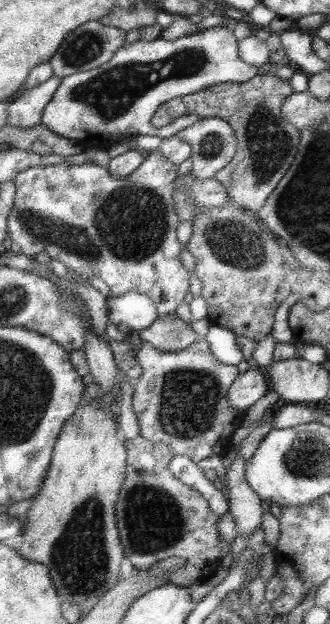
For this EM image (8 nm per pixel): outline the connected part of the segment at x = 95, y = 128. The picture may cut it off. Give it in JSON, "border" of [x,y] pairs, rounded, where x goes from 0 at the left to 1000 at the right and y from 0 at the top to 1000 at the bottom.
{"border":[[[655,42],[612,46],[524,64],[497,64],[485,58],[455,61],[448,67],[415,64],[370,72],[324,99],[315,99],[315,104],[209,119],[176,130],[176,138],[158,149],[158,157],[127,175],[118,199],[188,221],[215,223],[224,228],[248,224],[248,234],[261,239],[324,240],[367,221],[442,215],[479,218],[491,223],[579,202],[603,191],[594,183],[558,183],[558,186],[539,186],[539,189],[527,189],[524,194],[485,205],[464,204],[455,191],[467,178],[494,163],[518,157],[618,146],[642,136],[673,131],[703,131],[703,135],[748,131],[770,122],[779,122],[776,107],[727,96],[718,85],[718,64],[709,61],[697,43]]]}

